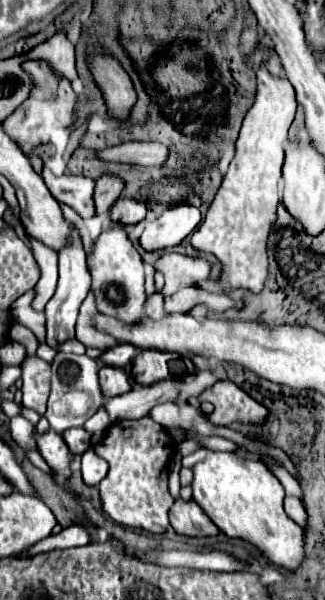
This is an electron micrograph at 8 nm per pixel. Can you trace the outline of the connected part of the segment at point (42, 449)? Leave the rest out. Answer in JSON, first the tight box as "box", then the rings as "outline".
{"box":[37,430,71,480],"outline":[[[49,430],[43,436],[37,436],[37,446],[39,446],[39,454],[49,464],[49,468],[57,476],[63,476],[65,480],[69,480],[71,478],[71,452],[65,440],[61,438],[61,434]]]}

